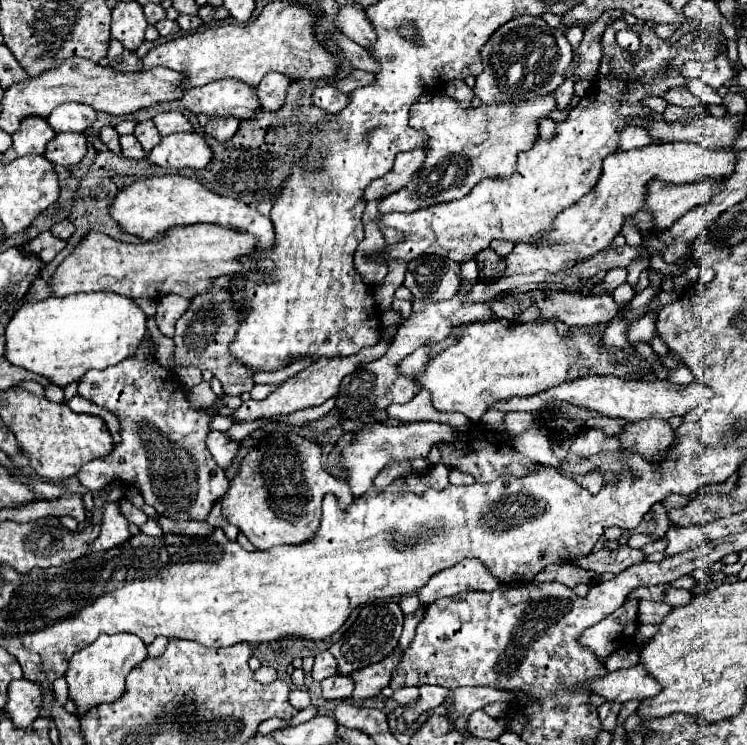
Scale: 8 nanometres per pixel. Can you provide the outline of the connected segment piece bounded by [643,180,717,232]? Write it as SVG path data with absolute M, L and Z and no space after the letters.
M651 180L643 210L653 212L655 232L663 232L679 216L705 204L715 188L717 184L711 184L711 180L703 180L703 184L665 184L663 180Z

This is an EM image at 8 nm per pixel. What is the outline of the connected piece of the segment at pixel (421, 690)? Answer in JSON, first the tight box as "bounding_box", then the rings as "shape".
{"bounding_box":[403,686,445,724],"shape":[[[419,686],[417,688],[417,706],[413,710],[405,710],[403,718],[405,718],[405,724],[413,724],[423,712],[427,712],[429,708],[435,708],[435,706],[441,706],[443,700],[445,700],[445,690],[441,686]]]}

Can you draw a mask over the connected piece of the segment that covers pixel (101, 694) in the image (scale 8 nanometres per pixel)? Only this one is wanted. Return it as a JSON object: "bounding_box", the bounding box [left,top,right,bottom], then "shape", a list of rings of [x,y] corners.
{"bounding_box":[67,634,147,716],"shape":[[[103,634],[93,644],[75,652],[67,670],[69,698],[77,706],[77,716],[83,716],[87,710],[99,704],[111,704],[119,700],[125,692],[125,676],[137,668],[147,658],[147,646],[139,636],[133,634]]]}

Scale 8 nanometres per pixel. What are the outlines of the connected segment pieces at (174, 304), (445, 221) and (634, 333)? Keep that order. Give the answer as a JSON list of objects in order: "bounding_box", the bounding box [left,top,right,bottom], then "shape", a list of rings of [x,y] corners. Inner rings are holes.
[{"bounding_box":[155,294,189,338],"shape":[[[175,294],[159,298],[155,322],[157,322],[157,326],[159,326],[159,330],[161,330],[163,336],[173,338],[173,334],[175,334],[175,322],[179,320],[179,316],[187,308],[189,308],[189,300],[187,298],[181,298],[181,296],[175,296]]]},{"bounding_box":[379,20,727,264],"shape":[[[615,20],[601,38],[603,60],[597,78],[577,108],[571,108],[567,118],[557,124],[557,134],[551,140],[537,138],[531,150],[519,152],[519,164],[511,178],[483,180],[461,200],[429,206],[413,214],[379,214],[379,226],[393,226],[403,236],[401,242],[385,246],[381,258],[387,262],[391,258],[409,262],[421,254],[439,254],[461,264],[489,248],[491,240],[527,242],[533,238],[537,240],[543,232],[551,232],[555,216],[597,184],[603,172],[603,158],[617,150],[619,132],[631,126],[631,118],[653,122],[651,110],[643,104],[643,98],[663,96],[671,88],[685,86],[687,78],[681,74],[683,64],[689,60],[709,62],[717,58],[721,54],[721,44],[727,46],[725,36],[721,36],[721,40],[713,40],[713,36],[705,40],[695,38],[689,46],[681,46],[679,42],[671,44],[669,40],[661,40],[651,26],[627,26],[623,20]],[[623,28],[635,30],[641,38],[641,48],[635,54],[623,50],[615,40],[615,34]]]},{"bounding_box":[629,314,657,344],"shape":[[[647,314],[647,316],[635,320],[629,326],[629,340],[631,340],[631,344],[649,342],[655,336],[655,318],[657,318],[655,314]]]}]

